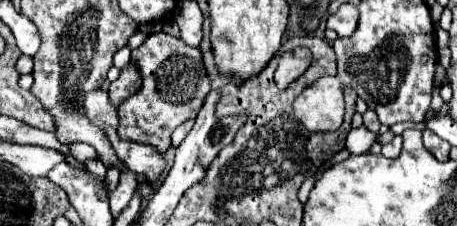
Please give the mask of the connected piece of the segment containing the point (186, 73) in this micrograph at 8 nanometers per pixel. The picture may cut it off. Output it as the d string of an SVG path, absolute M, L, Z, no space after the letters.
M152 33L142 43L140 49L132 51L132 61L142 73L142 87L130 95L120 109L120 135L124 139L144 139L168 151L172 131L184 123L184 119L194 119L210 91L210 79L206 77L202 55L196 47L186 45L182 39L168 33Z

